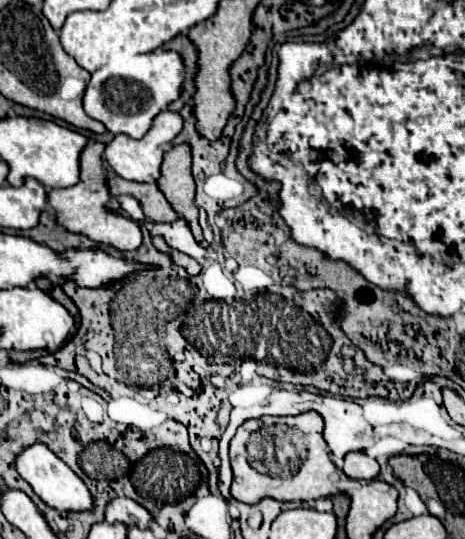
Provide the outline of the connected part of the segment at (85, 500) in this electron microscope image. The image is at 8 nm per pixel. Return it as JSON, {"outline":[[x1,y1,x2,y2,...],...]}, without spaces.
{"outline":[[34,442,22,448,16,456,16,470,48,506,56,510,74,510,74,512,92,508,92,496,86,484,46,444]]}

